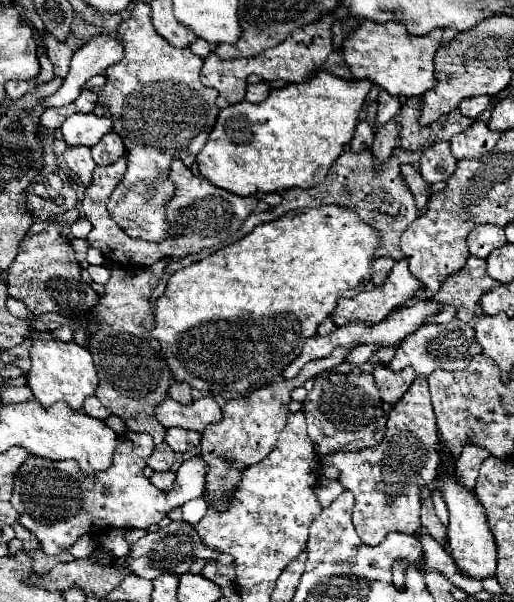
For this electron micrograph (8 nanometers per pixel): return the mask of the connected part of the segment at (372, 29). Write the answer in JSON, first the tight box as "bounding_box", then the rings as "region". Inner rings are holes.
{"bounding_box":[341,19,441,97],"region":[[[361,19],[359,27],[343,41],[341,53],[355,79],[371,79],[375,85],[397,97],[417,97],[435,87],[433,59],[441,47],[441,33],[441,29],[433,29],[427,35],[411,35],[403,23],[375,23]]]}

